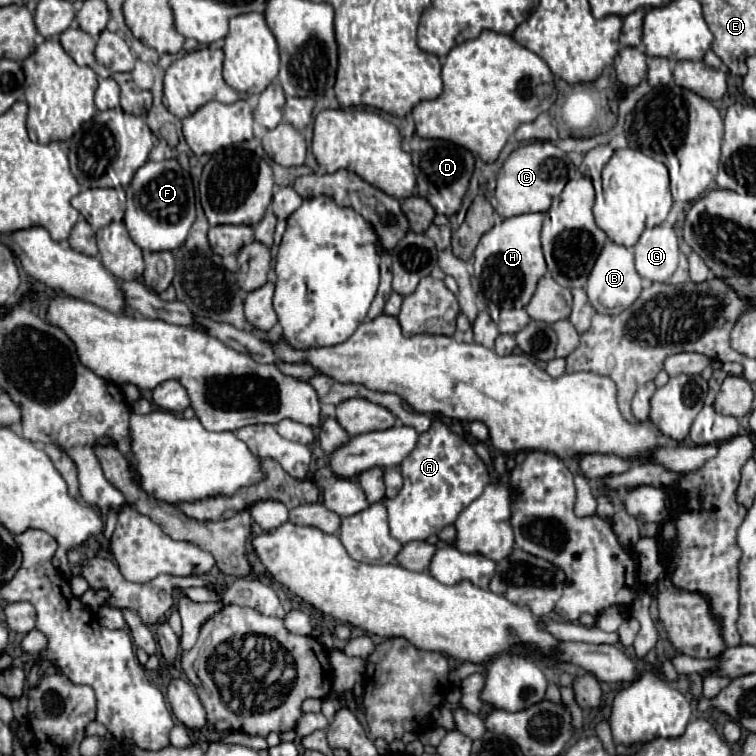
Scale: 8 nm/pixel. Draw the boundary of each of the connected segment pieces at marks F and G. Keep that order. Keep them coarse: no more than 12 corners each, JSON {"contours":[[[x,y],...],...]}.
{"contours":[[[175,159],[127,187],[125,225],[143,251],[173,251],[195,221]],[[671,227],[645,229],[635,249],[643,279],[669,281],[679,261]]]}

